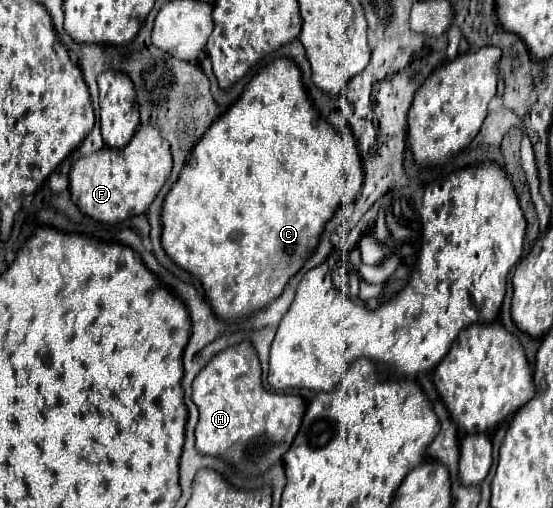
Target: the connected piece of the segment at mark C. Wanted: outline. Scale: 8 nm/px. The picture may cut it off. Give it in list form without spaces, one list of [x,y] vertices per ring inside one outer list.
[[[276,58],[248,82],[242,96],[194,146],[162,206],[162,248],[172,262],[202,282],[218,318],[244,320],[282,294],[288,280],[314,254],[324,224],[340,206],[356,200],[362,182],[354,136],[336,132],[310,104],[298,66],[290,58]]]

